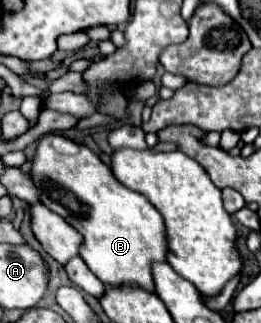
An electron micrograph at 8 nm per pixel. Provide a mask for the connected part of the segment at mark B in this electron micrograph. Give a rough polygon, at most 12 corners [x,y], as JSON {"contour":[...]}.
{"contour":[[39,139],[41,203],[109,287],[155,291],[159,211],[85,145]]}

